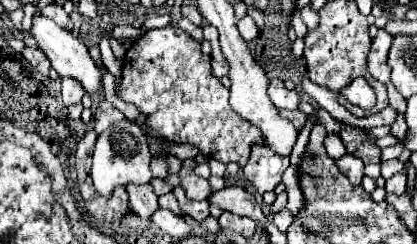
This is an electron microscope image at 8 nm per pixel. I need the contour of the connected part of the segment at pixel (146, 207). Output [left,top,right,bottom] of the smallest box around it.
[126,184,158,220]

